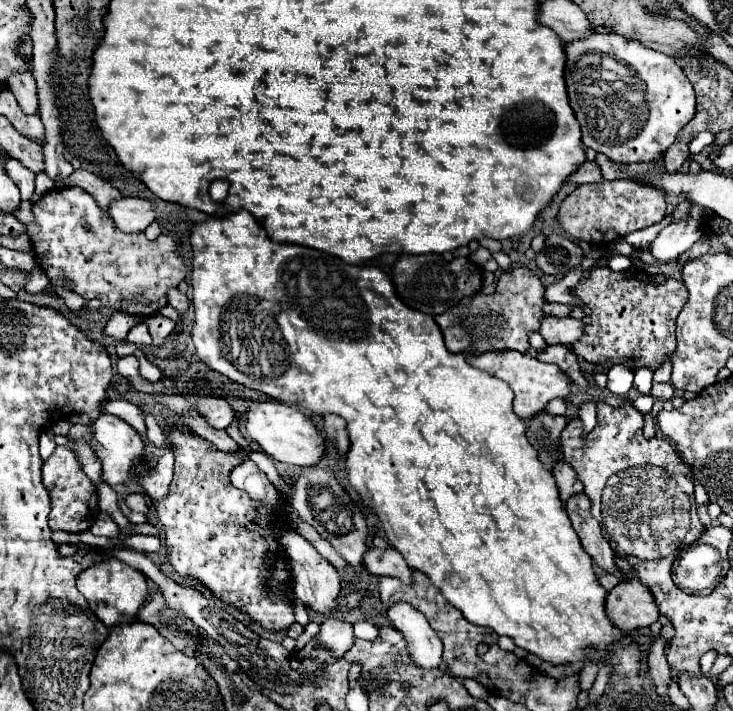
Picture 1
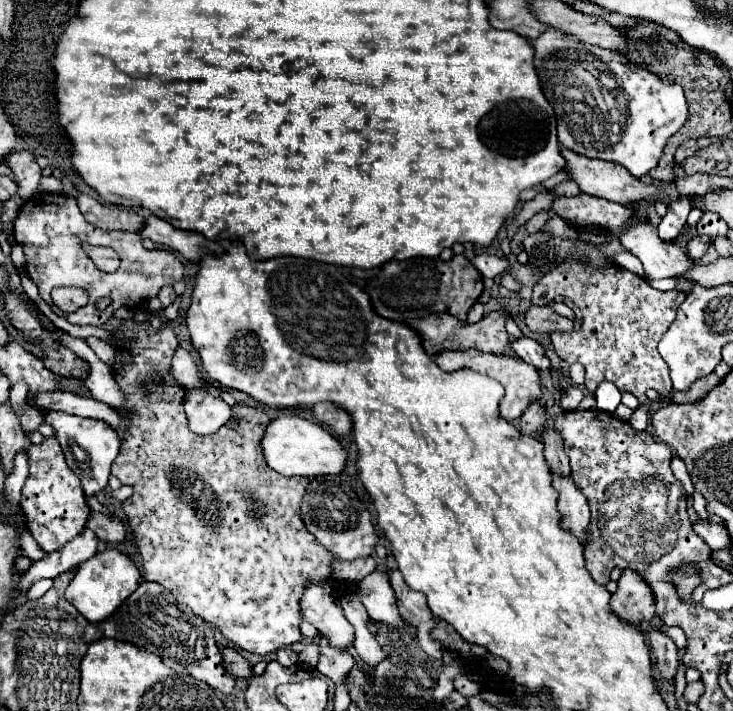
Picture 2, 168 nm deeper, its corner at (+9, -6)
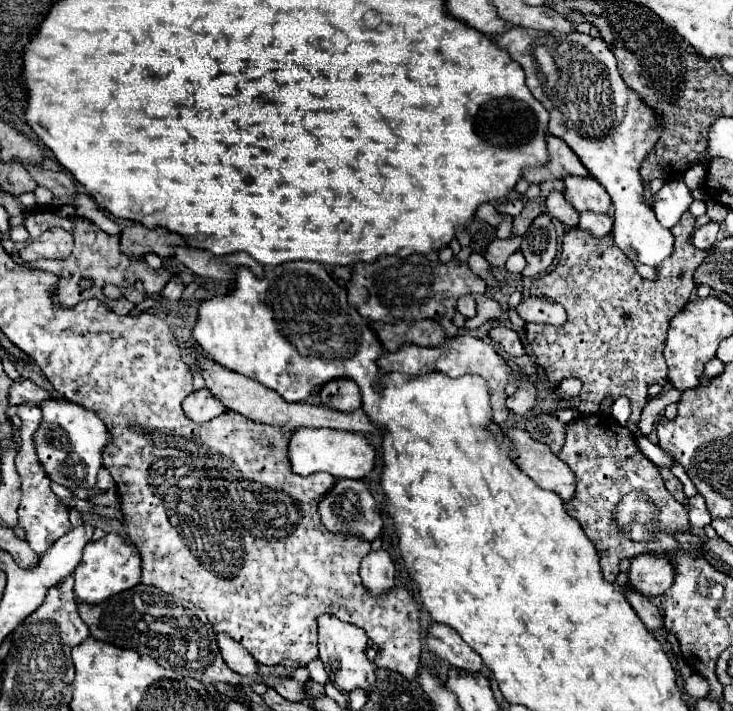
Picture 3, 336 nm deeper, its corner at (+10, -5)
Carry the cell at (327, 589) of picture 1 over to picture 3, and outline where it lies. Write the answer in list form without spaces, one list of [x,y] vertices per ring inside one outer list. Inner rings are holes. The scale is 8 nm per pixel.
[[[322,615],[318,619],[318,635],[320,635],[320,659],[324,663],[324,669],[330,677],[330,683],[344,691],[350,693],[354,689],[362,689],[366,693],[372,693],[374,681],[376,681],[376,665],[368,659],[368,637],[358,629],[356,625],[344,625],[344,621],[338,621],[336,617]]]

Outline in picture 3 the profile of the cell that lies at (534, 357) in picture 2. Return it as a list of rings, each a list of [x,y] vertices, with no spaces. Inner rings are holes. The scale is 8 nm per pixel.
[[[494,327],[494,329],[488,331],[488,337],[490,337],[492,341],[500,343],[502,349],[504,349],[508,355],[512,355],[512,357],[524,355],[524,347],[522,347],[520,337],[518,337],[518,333],[516,333],[514,329],[510,329],[510,327]]]

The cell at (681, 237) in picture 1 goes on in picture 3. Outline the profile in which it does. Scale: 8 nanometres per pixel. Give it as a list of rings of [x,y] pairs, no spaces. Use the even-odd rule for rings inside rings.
[[[668,179],[664,187],[652,195],[652,209],[658,221],[670,229],[678,223],[682,213],[690,207],[694,199],[690,197],[690,189],[682,179]]]

